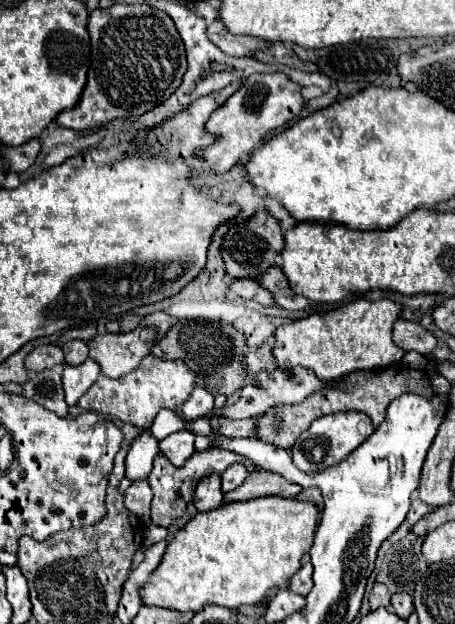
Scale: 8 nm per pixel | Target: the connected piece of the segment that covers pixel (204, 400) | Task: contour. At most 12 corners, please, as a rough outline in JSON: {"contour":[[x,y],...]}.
{"contour":[[194,386],[180,416],[204,418],[212,412],[214,396]]}

